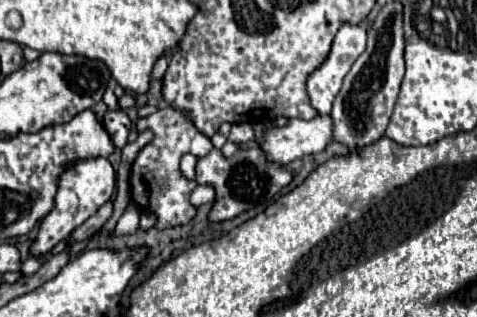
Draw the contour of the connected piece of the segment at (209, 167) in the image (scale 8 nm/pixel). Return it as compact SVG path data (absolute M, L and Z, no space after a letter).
M259 147L239 149L229 159L225 159L219 149L211 149L209 155L197 159L197 167L195 167L195 181L209 183L217 191L217 197L209 215L211 221L233 219L239 213L249 209L265 209L269 205L269 199L277 199L281 189L287 187L291 179L293 175L283 165L269 163Z

